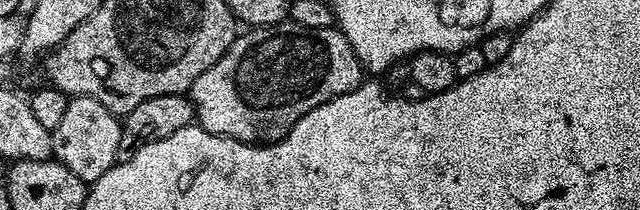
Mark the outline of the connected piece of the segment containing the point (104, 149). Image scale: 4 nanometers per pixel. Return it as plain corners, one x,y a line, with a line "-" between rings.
75,96
70,99
59,126
52,128
53,156
71,174
76,174
86,186
95,183
107,170
118,163
122,121
103,102
90,96

